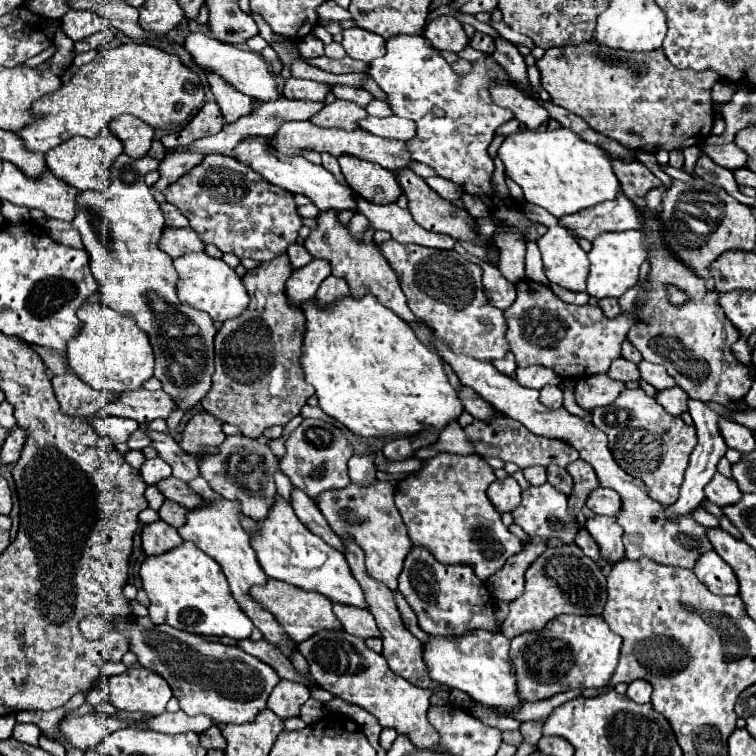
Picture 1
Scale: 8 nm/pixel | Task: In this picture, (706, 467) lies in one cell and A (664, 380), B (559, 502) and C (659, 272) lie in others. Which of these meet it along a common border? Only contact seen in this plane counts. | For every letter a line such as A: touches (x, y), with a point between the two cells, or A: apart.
A: apart
B: apart
C: touches (697, 399)

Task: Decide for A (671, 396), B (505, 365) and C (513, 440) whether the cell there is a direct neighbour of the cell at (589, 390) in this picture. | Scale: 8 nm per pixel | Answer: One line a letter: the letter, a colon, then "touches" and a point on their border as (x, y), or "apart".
A: apart
B: apart
C: apart

